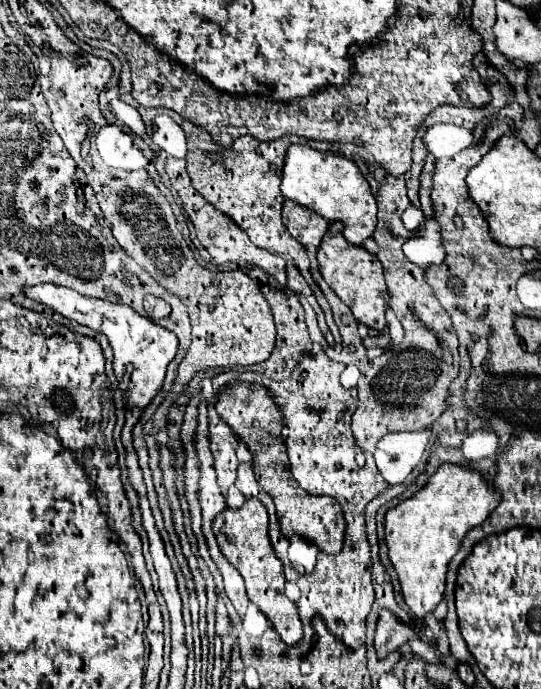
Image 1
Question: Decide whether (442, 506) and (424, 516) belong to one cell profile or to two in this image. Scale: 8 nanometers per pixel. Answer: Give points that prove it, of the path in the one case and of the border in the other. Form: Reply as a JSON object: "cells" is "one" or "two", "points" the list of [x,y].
{"cells":"one","points":[[432,510]]}

